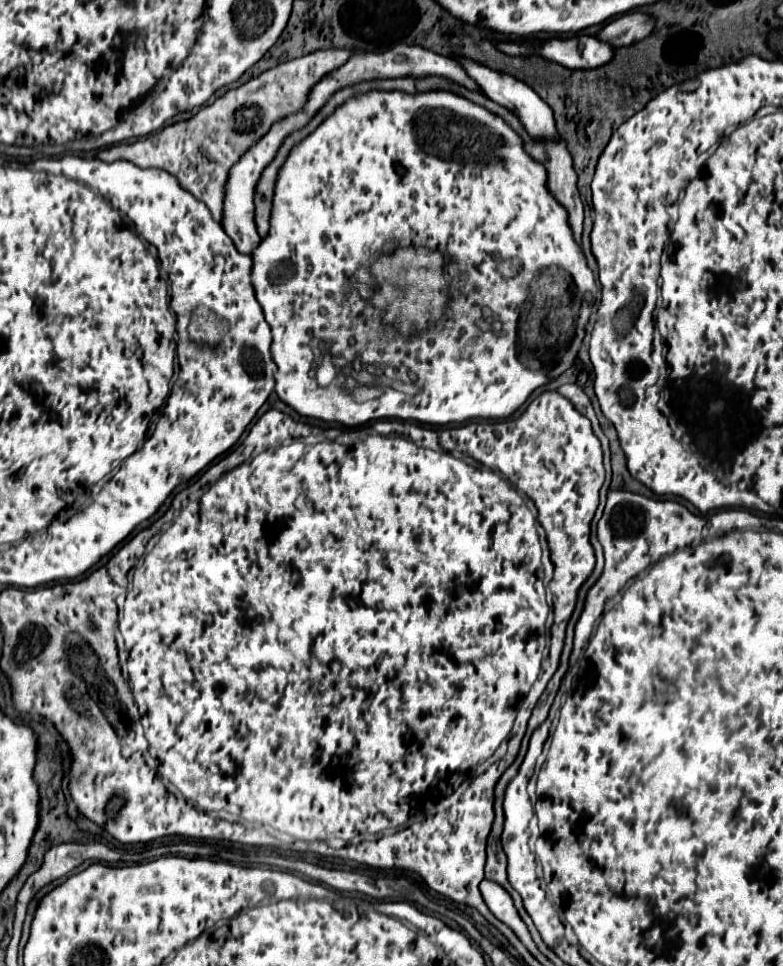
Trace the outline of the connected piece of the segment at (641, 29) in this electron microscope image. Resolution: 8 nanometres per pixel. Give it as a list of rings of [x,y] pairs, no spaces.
[[[627,13],[601,27],[597,39],[609,43],[613,49],[619,49],[641,41],[643,37],[647,37],[647,33],[651,33],[651,29],[653,29],[651,17],[643,13]]]

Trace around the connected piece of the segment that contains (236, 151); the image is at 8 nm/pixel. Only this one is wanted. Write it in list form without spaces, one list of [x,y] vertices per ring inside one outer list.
[[[327,49],[281,63],[235,89],[227,89],[211,105],[203,107],[195,117],[167,125],[165,129],[149,135],[143,141],[101,149],[97,153],[97,159],[107,163],[125,159],[139,167],[159,167],[171,173],[173,177],[177,177],[179,185],[193,197],[203,201],[215,221],[221,223],[223,185],[231,165],[243,155],[243,149],[247,149],[251,141],[257,141],[261,133],[267,133],[271,121],[277,121],[279,117],[287,117],[287,113],[295,113],[295,109],[301,109],[303,93],[307,93],[307,89],[311,89],[311,85],[315,85],[319,77],[325,77],[327,73],[343,65],[349,55],[351,51],[345,49]]]

